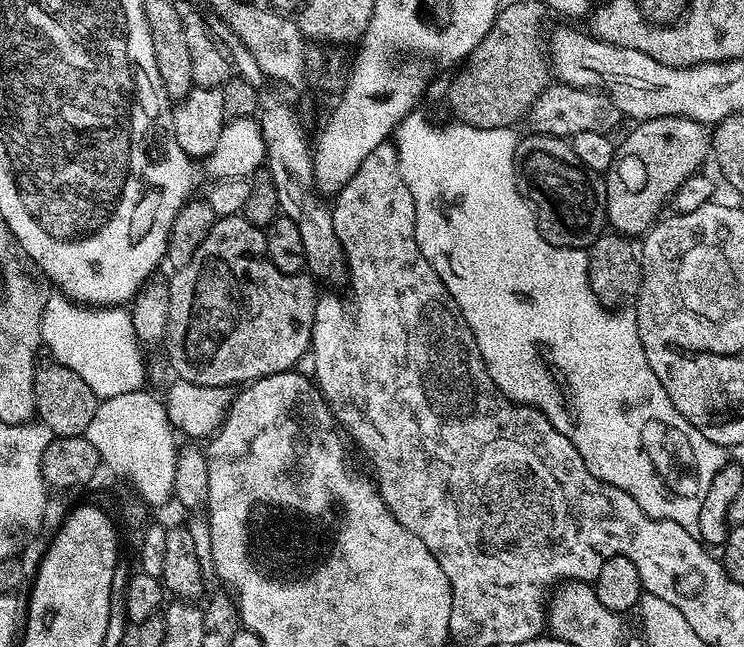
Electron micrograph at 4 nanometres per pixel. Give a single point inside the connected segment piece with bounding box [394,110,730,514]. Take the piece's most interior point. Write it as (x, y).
(546, 340)

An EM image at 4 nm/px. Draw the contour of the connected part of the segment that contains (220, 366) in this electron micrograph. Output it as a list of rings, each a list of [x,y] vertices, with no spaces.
[[[243,214],[239,216],[222,216],[212,225],[212,229],[206,234],[202,246],[186,262],[186,266],[175,269],[171,273],[172,281],[167,281],[168,289],[168,330],[166,333],[166,345],[168,344],[168,360],[172,363],[172,368],[179,379],[194,386],[202,387],[222,387],[231,389],[236,386],[247,386],[253,380],[260,380],[262,376],[273,376],[279,372],[286,372],[295,369],[299,359],[309,352],[312,346],[312,327],[314,326],[314,310],[318,299],[318,291],[312,283],[313,277],[308,274],[291,276],[282,274],[274,262],[270,262],[268,251],[266,250],[266,238],[264,237],[265,229],[255,228],[252,223]]]

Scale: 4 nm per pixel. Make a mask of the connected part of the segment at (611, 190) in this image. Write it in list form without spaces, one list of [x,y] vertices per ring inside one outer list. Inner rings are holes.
[[[667,116],[642,120],[624,141],[619,141],[616,150],[616,161],[609,166],[606,179],[606,220],[612,224],[619,235],[627,238],[640,238],[656,223],[658,217],[665,211],[671,201],[673,192],[679,190],[692,176],[701,171],[704,159],[710,156],[710,132],[705,125],[681,116]]]

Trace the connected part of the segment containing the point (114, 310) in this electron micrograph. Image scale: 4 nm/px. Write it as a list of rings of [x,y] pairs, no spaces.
[[[63,294],[49,295],[40,315],[40,338],[43,347],[52,351],[51,359],[74,370],[100,400],[145,387],[141,349],[134,334],[132,317],[123,307],[85,306]]]

